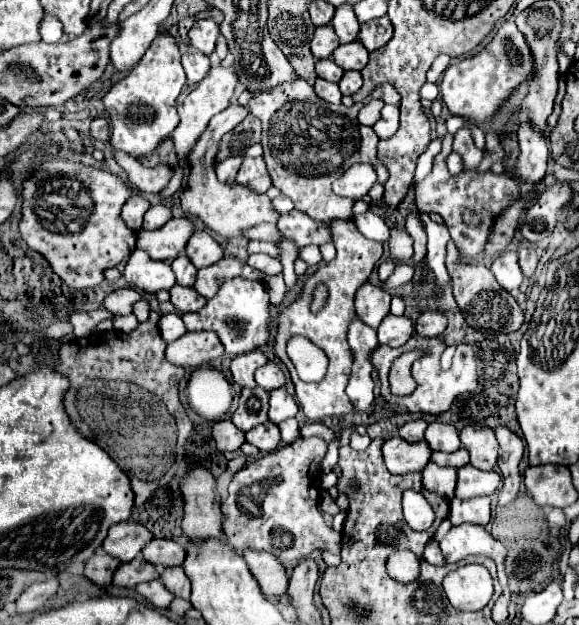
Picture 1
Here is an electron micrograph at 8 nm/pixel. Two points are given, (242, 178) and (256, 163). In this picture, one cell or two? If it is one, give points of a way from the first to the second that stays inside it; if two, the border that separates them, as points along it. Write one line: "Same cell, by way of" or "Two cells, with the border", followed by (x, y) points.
Same cell, by way of (251, 173)

